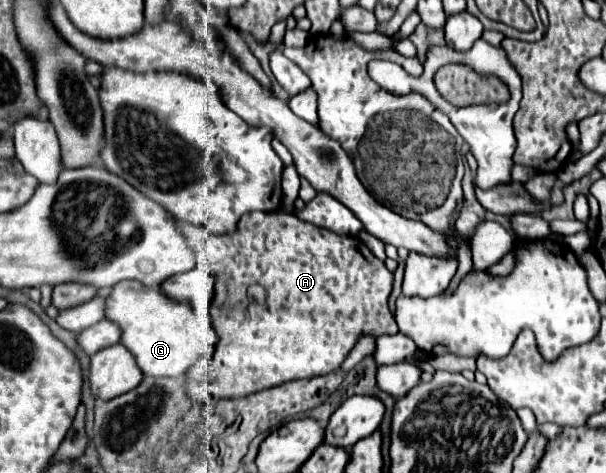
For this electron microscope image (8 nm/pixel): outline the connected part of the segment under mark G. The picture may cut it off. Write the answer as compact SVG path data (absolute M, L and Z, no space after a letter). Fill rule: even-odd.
M135 280L117 282L111 288L109 296L105 298L105 318L121 328L119 344L131 350L137 366L145 376L179 378L201 354L213 354L213 346L217 342L211 318L207 318L199 328L189 304L173 302L157 288L145 288Z

